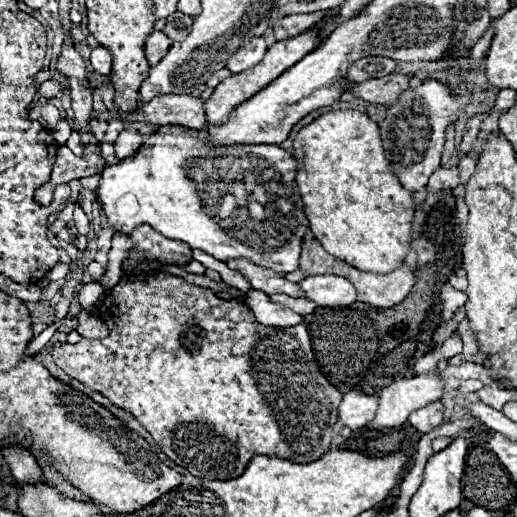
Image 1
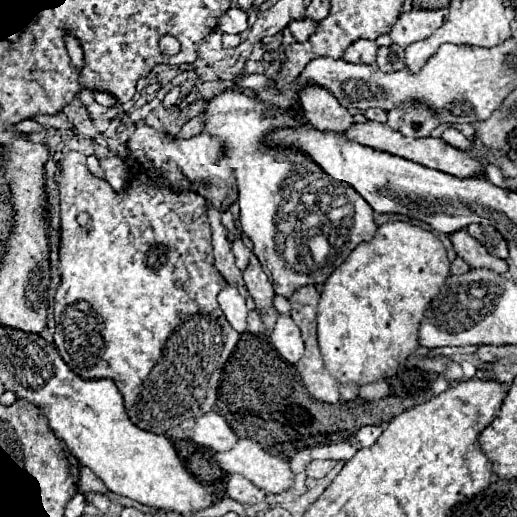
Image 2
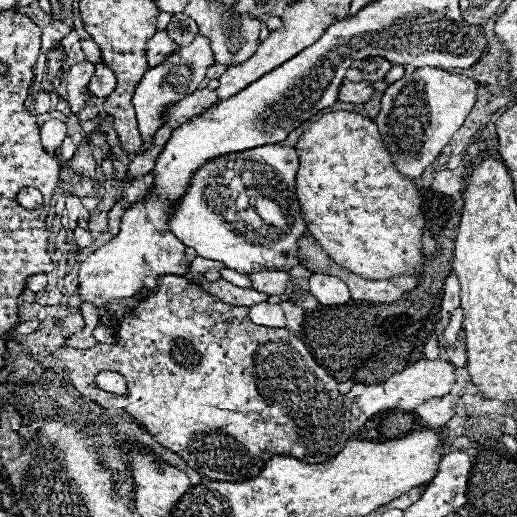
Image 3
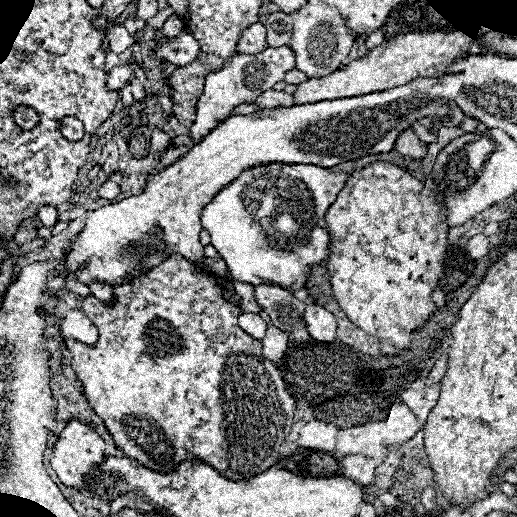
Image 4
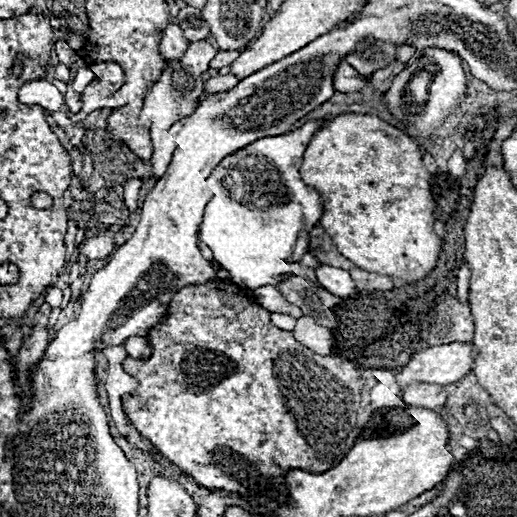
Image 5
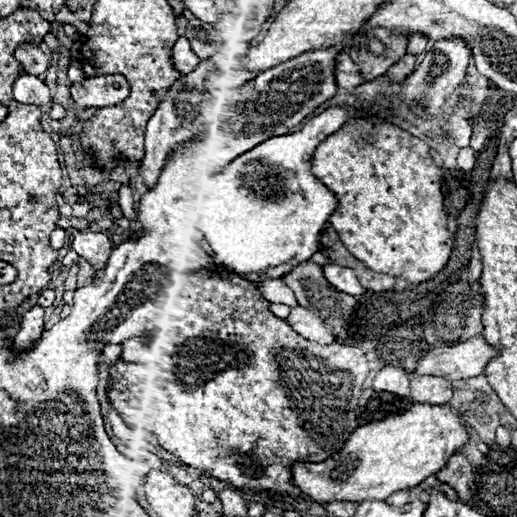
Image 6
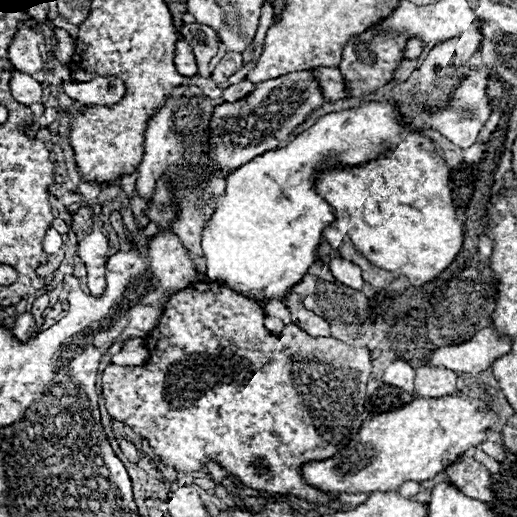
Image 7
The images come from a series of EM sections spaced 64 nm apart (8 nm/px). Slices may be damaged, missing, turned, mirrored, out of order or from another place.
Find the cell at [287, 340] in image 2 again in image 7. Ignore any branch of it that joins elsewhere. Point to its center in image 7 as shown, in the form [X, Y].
[345, 272]

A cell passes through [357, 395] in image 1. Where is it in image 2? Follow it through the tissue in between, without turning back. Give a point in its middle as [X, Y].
[213, 431]

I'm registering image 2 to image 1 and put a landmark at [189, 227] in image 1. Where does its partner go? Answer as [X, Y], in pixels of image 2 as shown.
[251, 186]

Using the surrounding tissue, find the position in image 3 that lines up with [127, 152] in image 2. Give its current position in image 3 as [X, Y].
[80, 307]

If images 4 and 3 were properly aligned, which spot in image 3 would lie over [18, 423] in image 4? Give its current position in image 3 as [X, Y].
[101, 489]

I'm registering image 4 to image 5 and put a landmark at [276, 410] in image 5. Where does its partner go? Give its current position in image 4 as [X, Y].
[214, 407]

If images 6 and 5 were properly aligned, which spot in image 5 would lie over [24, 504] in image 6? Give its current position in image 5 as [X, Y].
[32, 504]

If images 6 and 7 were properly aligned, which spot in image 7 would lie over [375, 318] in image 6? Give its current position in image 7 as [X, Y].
[379, 315]

